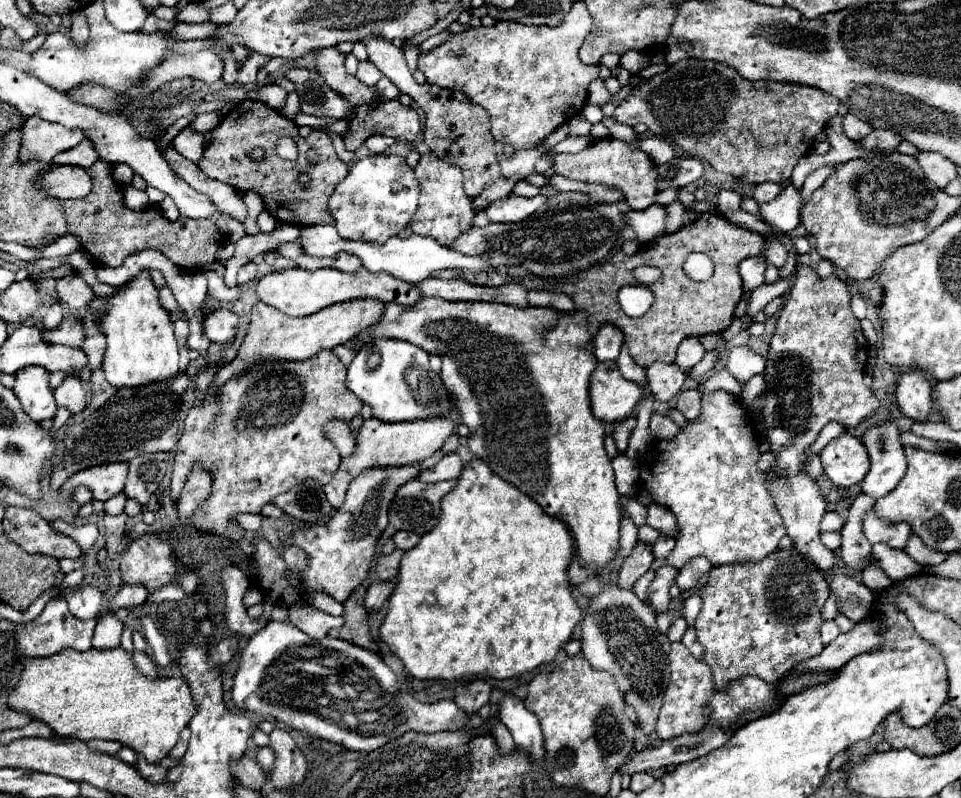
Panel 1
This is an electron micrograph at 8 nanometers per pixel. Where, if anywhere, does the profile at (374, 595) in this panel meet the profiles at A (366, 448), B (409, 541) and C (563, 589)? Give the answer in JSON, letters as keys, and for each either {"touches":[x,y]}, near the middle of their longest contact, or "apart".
{"A":"apart","B":"apart","C":{"touches":[394,589]}}

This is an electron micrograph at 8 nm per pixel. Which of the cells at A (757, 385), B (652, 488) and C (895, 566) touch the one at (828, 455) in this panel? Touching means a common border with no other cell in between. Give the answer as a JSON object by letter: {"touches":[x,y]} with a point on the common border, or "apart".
{"A":"apart","B":"apart","C":"apart"}

